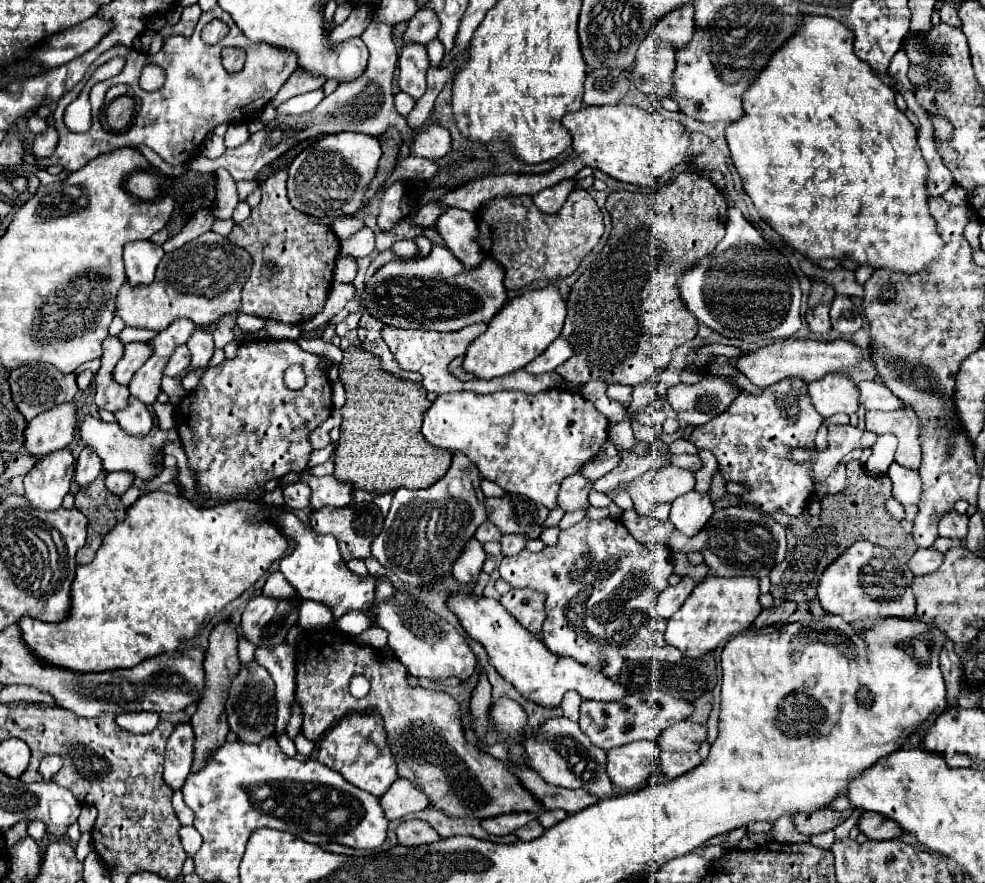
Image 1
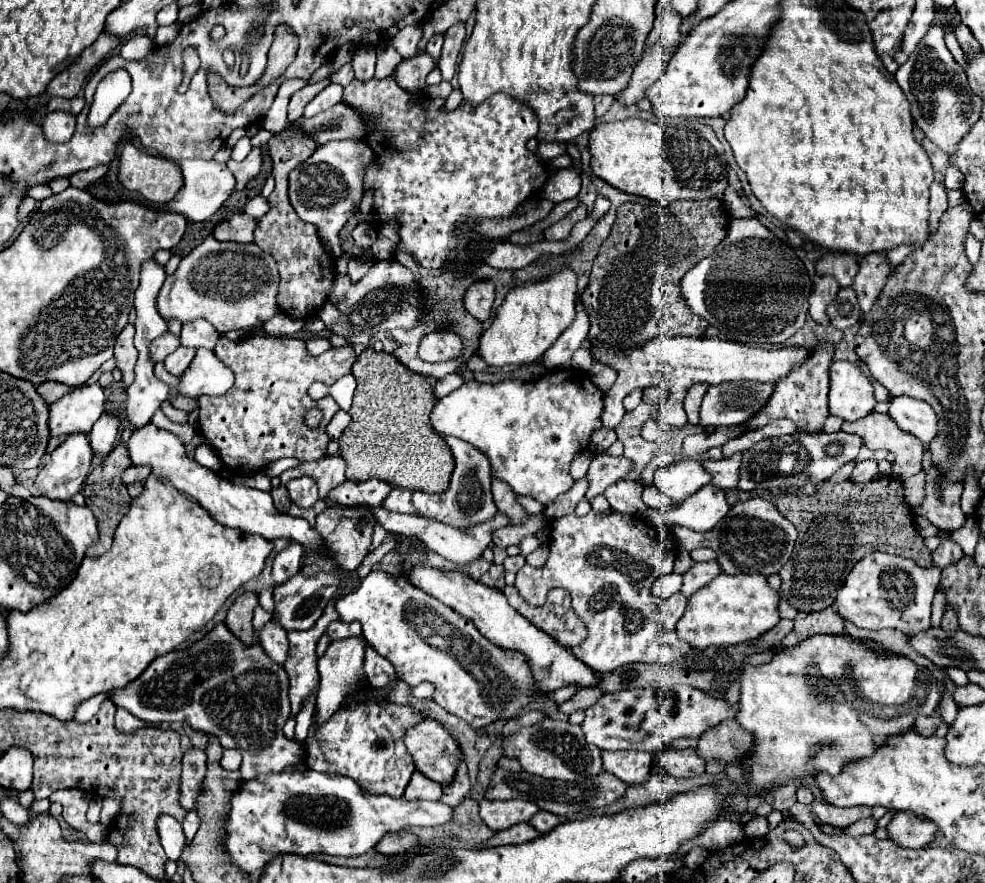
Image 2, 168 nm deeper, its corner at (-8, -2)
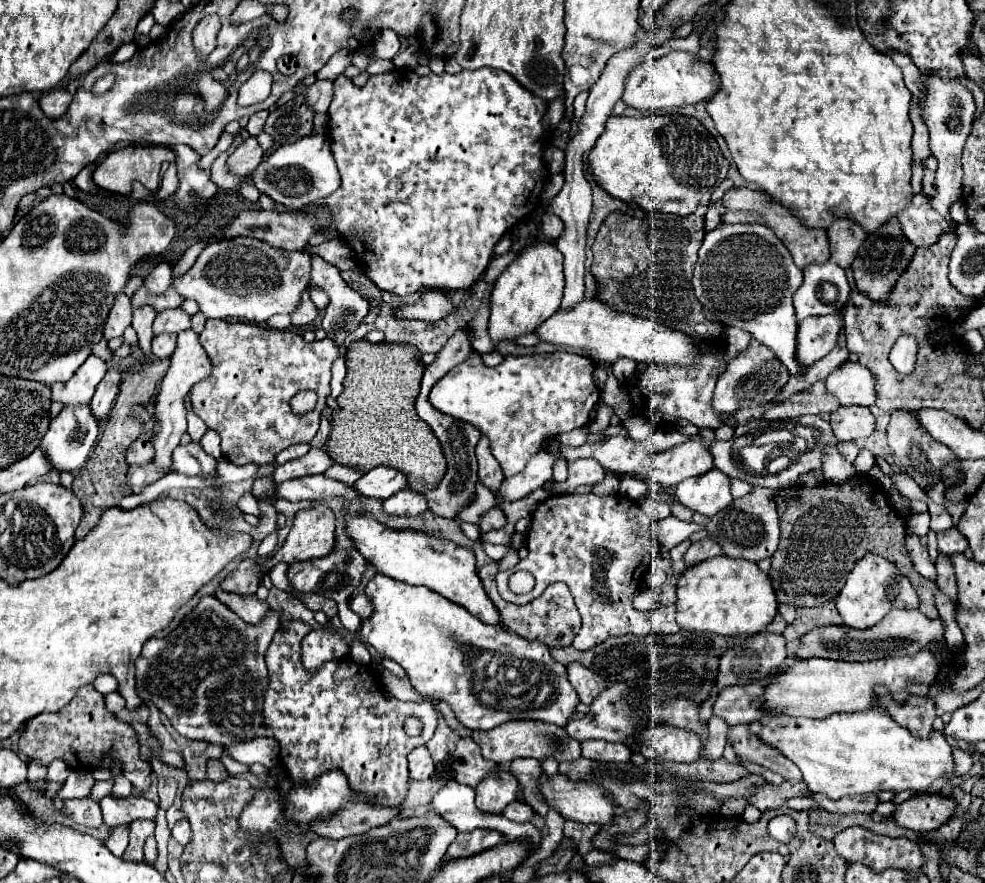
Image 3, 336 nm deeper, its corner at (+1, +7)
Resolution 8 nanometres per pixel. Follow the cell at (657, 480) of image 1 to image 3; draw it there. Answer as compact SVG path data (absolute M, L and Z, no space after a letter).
M687 440L671 450L653 456L649 478L667 490L673 490L689 476L701 476L713 468L713 456L701 442Z

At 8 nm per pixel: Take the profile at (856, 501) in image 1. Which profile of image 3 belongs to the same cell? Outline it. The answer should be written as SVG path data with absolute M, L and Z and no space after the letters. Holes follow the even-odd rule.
M855 476L845 484L821 484L815 488L785 488L775 494L777 510L781 512L781 542L777 552L771 558L771 582L779 602L787 602L793 606L823 606L833 600L837 592L845 584L845 576L849 568L853 568L855 560L865 556L865 552L887 554L889 560L897 564L897 568L911 580L913 588L919 594L919 610L937 618L939 612L935 608L935 586L931 580L921 578L915 572L911 554L905 546L905 520L897 514L897 510L889 504L889 496L883 488L869 482L863 476ZM793 490L813 490L809 494L801 494ZM829 490L829 492L819 492Z

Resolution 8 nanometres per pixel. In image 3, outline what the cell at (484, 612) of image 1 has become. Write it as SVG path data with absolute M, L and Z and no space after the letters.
M347 516L347 528L349 534L357 546L357 550L365 556L367 562L375 566L377 572L401 580L405 584L413 586L427 586L433 592L453 600L455 604L461 604L467 608L475 618L479 618L485 624L503 628L501 614L493 606L493 600L487 596L477 570L475 570L475 554L469 548L455 546L453 542L445 542L439 538L415 534L415 532L393 532L377 524L371 516Z

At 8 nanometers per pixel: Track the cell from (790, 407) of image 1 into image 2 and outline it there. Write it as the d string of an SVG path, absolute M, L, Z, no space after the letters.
M820 339L818 343L820 345L814 345L814 357L810 357L810 361L806 361L806 365L794 365L794 369L790 369L790 373L778 383L768 405L756 417L752 417L748 421L750 429L758 429L774 419L786 417L800 425L798 431L806 431L806 433L822 431L824 421L828 417L828 381L830 381L828 371L830 371L830 365L834 363L832 359L834 359L836 345L830 339Z

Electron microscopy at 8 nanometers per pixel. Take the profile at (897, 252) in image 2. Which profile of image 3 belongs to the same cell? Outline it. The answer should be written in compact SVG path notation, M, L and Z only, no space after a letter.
M923 192L913 196L911 206L905 212L901 212L897 220L903 230L903 236L913 246L923 246L923 248L937 242L937 236L941 232L953 230L953 226L931 208L931 200Z

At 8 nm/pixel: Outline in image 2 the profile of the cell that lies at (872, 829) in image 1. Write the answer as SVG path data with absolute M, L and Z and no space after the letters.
M896 813L888 825L888 835L902 847L928 847L934 841L938 829L934 829L932 821L924 817L914 817L914 813Z

